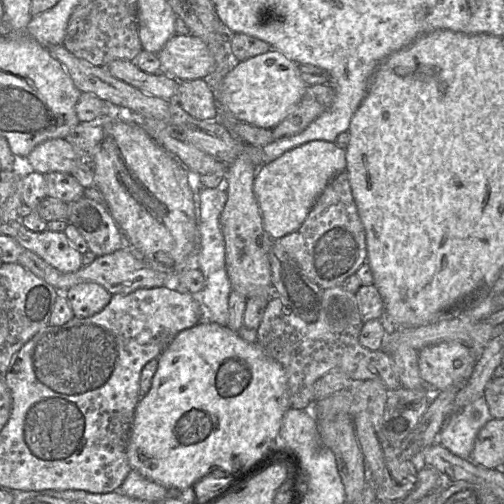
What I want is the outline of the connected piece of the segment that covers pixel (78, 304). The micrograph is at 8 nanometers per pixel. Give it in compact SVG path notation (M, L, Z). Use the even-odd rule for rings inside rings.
M82 282L66 290L65 295L76 317L90 317L100 312L112 295L100 284Z

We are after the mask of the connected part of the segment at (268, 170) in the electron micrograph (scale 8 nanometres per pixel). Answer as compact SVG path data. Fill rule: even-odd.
M314 140L293 148L257 171L254 194L265 231L274 240L298 230L329 182L346 169L346 152L335 142Z

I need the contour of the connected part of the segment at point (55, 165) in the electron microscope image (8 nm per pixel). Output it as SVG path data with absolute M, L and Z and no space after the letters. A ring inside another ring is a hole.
M55 138L37 145L26 159L31 169L42 174L70 173L79 156L80 152L65 138Z

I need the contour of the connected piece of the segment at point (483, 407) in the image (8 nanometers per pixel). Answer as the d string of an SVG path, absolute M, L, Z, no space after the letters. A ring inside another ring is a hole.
M484 396L453 413L438 436L441 446L463 459L469 459L477 434L492 418Z

